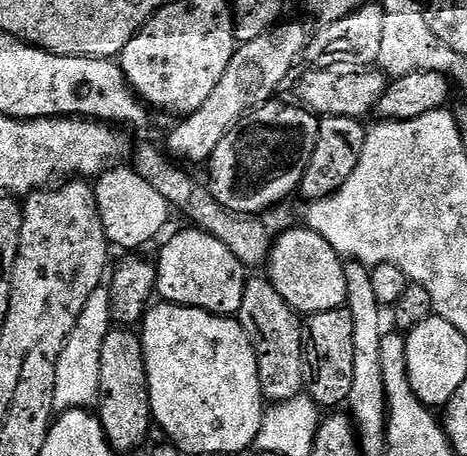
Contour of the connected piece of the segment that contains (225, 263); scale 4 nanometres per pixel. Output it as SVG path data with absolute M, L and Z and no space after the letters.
M186 226L186 231L177 231L161 247L161 256L156 256L157 289L156 294L164 302L180 307L203 309L212 315L236 316L243 305L243 289L247 278L247 269L223 245L215 241L211 233L198 227Z

